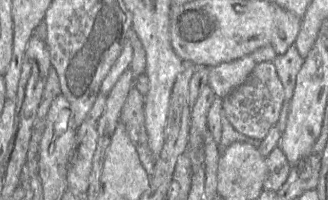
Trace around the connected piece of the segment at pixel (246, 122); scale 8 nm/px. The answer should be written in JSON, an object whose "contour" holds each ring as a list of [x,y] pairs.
{"contour":[[[273,62],[257,63],[243,84],[223,98],[223,109],[232,126],[240,133],[263,140],[277,124],[284,101],[284,87]]]}

